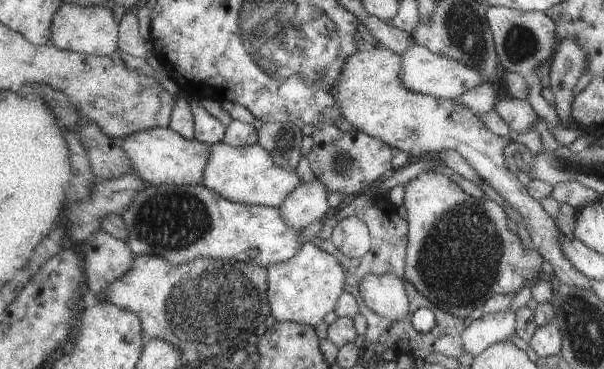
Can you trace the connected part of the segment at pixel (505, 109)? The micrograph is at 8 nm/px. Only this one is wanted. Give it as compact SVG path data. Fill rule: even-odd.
M513 96L503 97L494 109L517 133L524 133L539 118L528 100L517 100Z

